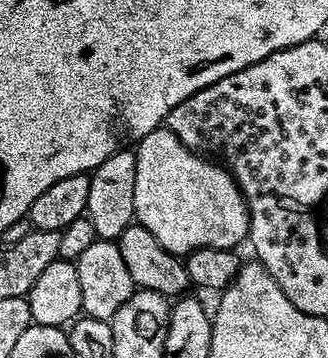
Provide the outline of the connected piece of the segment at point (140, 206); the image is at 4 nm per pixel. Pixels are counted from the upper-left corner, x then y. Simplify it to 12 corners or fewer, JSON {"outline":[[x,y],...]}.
{"outline":[[168,128],[135,146],[135,218],[167,253],[240,247],[224,165]]}

